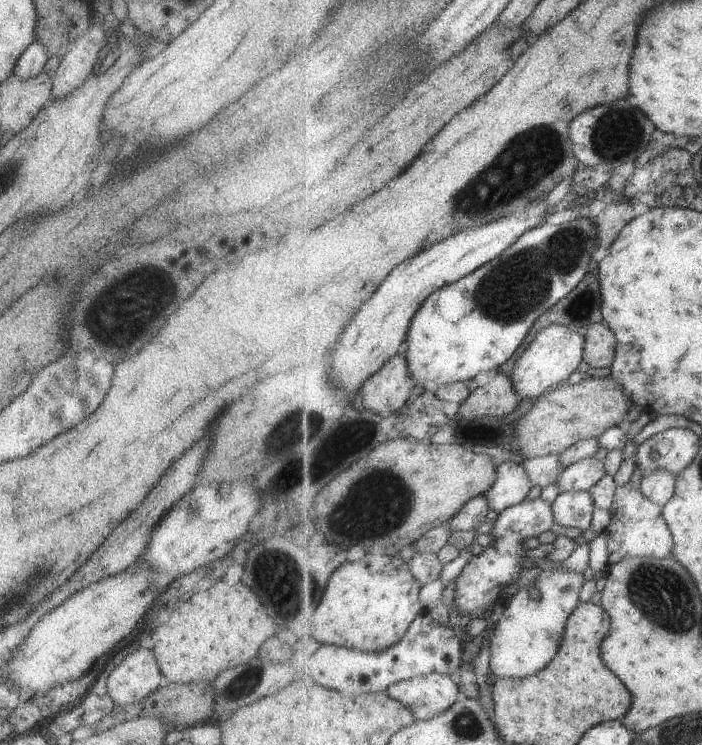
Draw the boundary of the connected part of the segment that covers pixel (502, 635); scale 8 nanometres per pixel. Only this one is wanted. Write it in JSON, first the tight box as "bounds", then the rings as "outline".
{"bounds":[489,567,588,679],"outline":[[[562,567],[546,570],[536,578],[535,592],[523,588],[511,596],[489,641],[489,672],[501,679],[524,679],[541,672],[559,652],[569,617],[582,602],[580,592],[588,576]]]}

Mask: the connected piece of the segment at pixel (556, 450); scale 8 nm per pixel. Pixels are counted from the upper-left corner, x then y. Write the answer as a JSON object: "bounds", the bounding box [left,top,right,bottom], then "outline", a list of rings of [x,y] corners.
{"bounds":[511,377,635,459],"outline":[[[587,377],[578,383],[563,382],[552,390],[545,391],[529,411],[513,422],[514,438],[511,448],[521,451],[528,459],[547,455],[560,455],[564,450],[585,439],[596,439],[611,427],[621,424],[627,413],[635,406],[630,396],[613,377]]]}

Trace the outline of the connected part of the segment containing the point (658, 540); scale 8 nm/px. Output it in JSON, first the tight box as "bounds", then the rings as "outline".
{"bounds":[603,482,675,564],"outline":[[[632,482],[618,486],[614,497],[615,502],[610,508],[611,522],[603,532],[607,535],[610,564],[620,563],[625,557],[671,558],[675,541],[672,528],[664,517],[664,507],[645,496]]]}

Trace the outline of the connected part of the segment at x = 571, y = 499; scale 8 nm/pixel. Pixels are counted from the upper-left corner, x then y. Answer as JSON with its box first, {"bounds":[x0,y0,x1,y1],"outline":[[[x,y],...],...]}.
{"bounds":[553,491,595,528],"outline":[[[569,491],[561,493],[553,502],[554,519],[558,525],[565,528],[592,526],[595,501],[589,491]]]}

